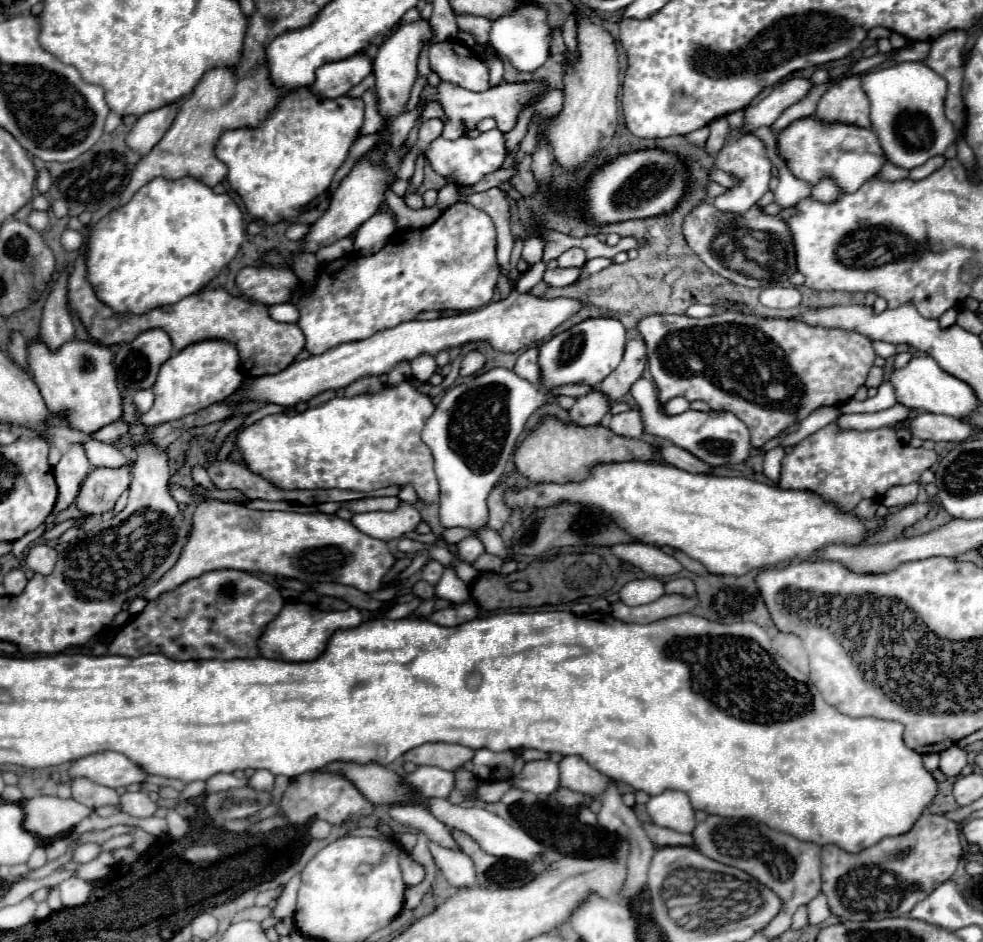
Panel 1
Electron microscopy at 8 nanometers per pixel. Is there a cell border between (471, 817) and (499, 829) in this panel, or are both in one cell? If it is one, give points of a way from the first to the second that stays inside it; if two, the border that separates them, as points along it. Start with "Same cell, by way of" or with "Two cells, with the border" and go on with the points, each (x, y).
Same cell, by way of (484, 824)

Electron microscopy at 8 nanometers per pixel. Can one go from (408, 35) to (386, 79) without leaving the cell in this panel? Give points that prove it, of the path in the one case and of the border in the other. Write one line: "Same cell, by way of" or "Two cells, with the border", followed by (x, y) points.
Same cell, by way of (385, 77)

